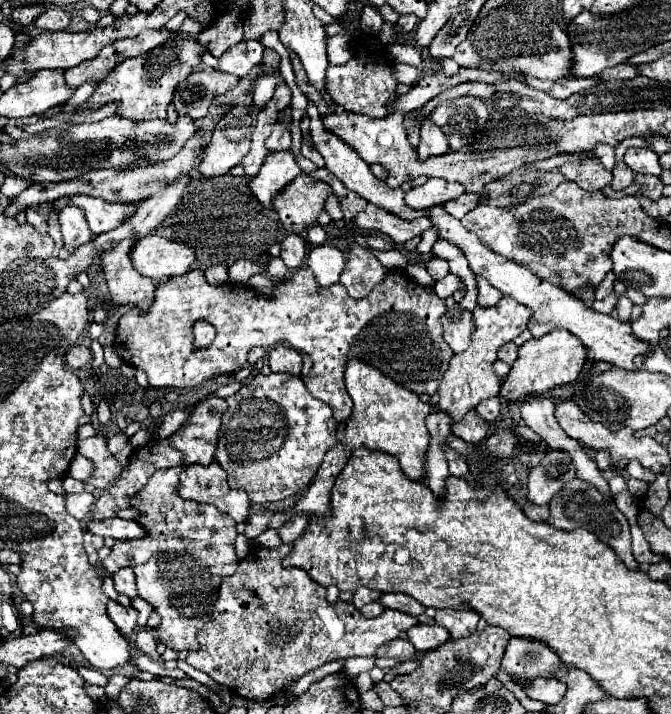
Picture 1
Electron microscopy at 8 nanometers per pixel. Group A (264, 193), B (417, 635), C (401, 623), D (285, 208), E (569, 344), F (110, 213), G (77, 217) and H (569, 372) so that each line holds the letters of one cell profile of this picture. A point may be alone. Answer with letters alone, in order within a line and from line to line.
A
B
C
D
E H
F
G

